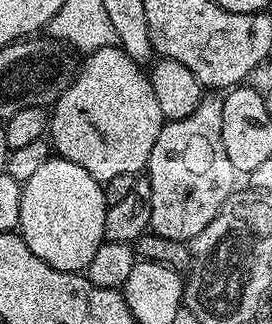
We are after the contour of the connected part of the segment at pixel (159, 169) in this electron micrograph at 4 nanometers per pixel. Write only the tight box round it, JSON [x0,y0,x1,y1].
[145,93,236,241]

